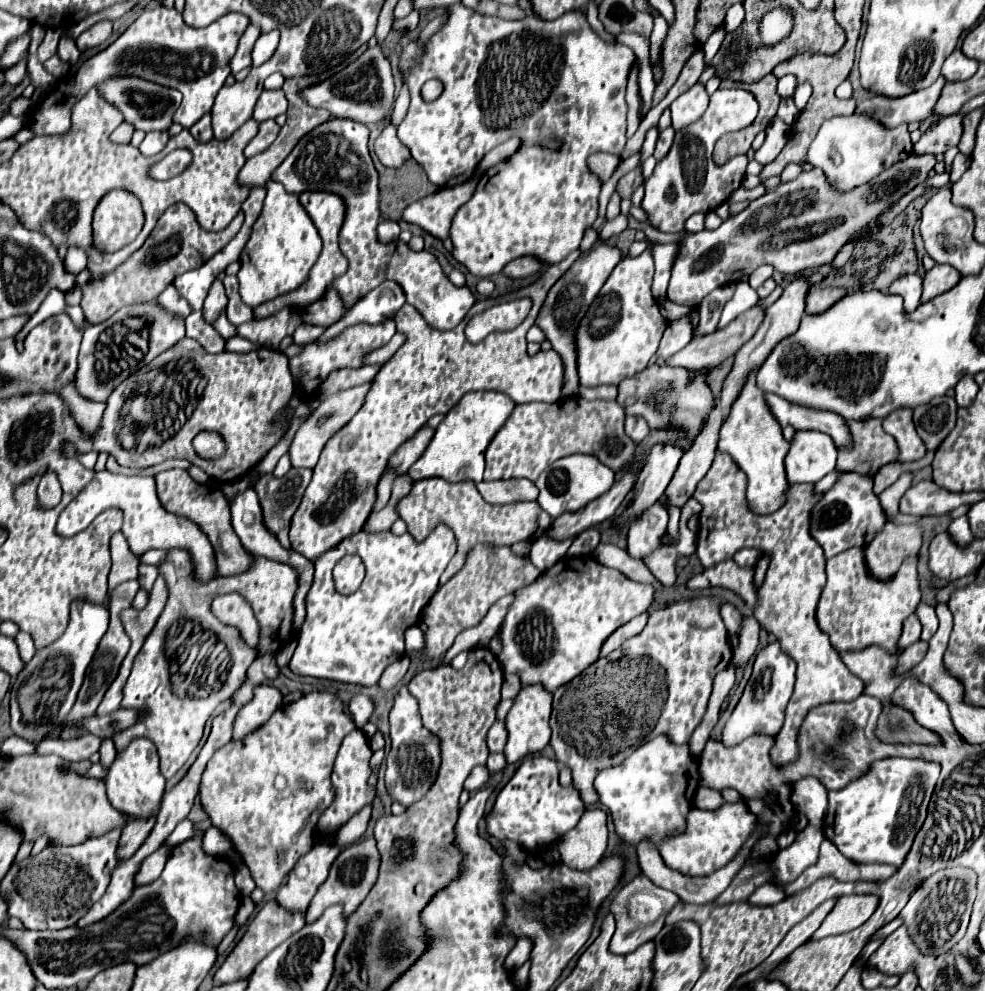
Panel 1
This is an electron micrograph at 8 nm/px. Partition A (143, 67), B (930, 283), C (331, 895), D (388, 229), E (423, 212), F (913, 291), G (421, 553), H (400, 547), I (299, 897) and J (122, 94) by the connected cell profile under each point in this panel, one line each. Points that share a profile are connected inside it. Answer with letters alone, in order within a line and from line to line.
A
B
C
D
E
F
G H
I
J

